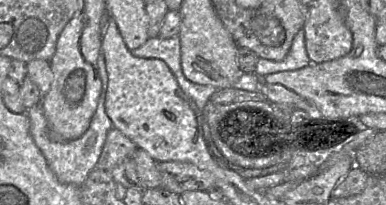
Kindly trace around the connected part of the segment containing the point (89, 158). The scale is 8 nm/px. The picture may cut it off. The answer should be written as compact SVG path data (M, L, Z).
M102 47L99 52L97 64L102 81L102 90L90 126L80 138L67 142L55 142L51 140L48 134L47 119L43 111L42 101L26 111L26 114L30 119L30 134L35 144L44 155L48 166L55 174L58 181L63 184L72 184L81 187L85 183L91 171L97 168L98 160L103 150L107 135L109 131L113 129L113 123L108 117L105 109L108 74Z

